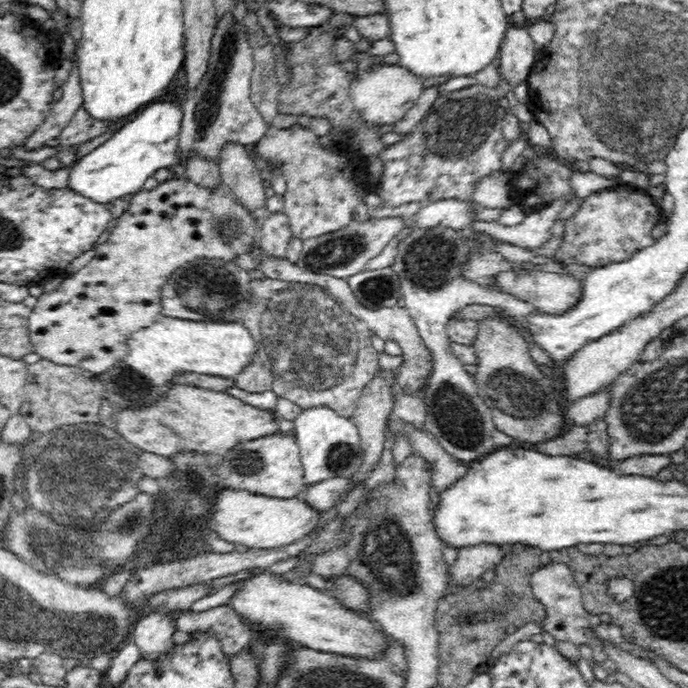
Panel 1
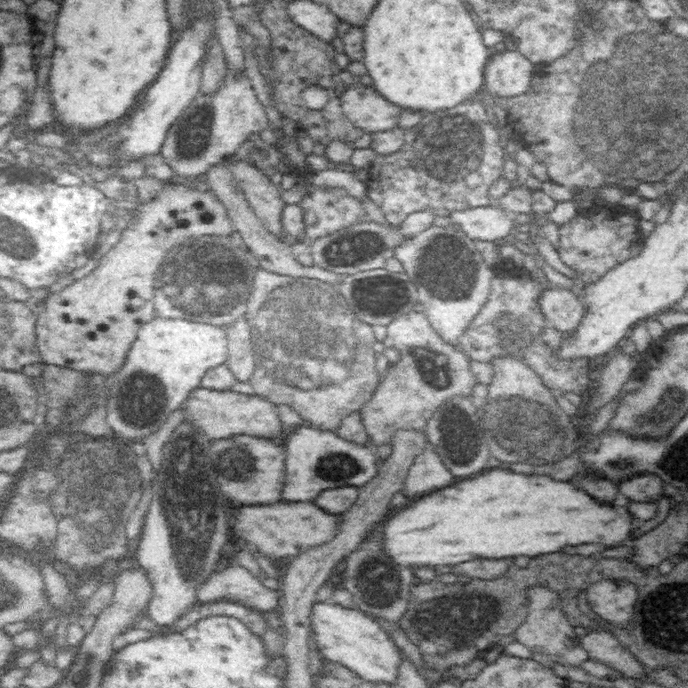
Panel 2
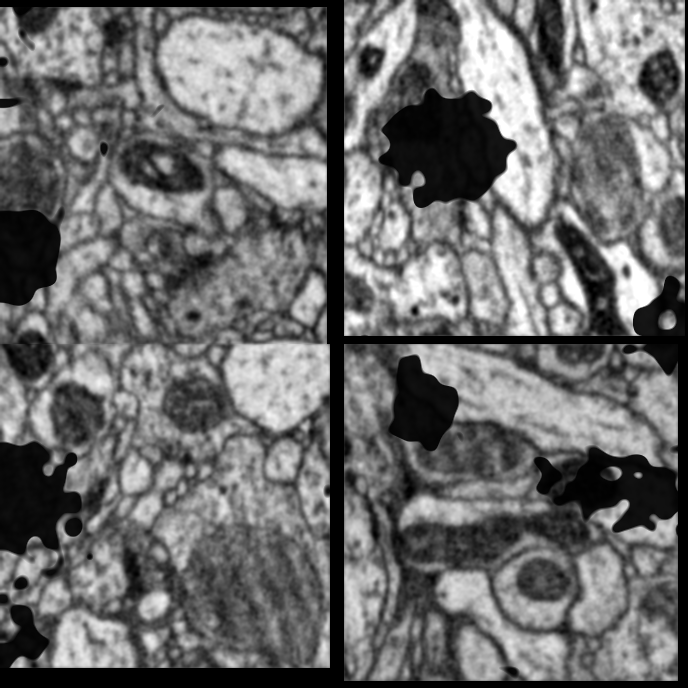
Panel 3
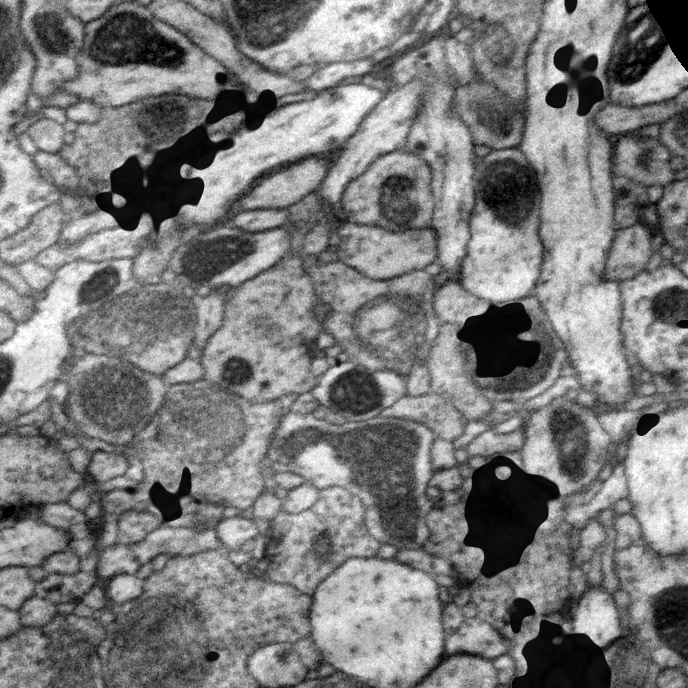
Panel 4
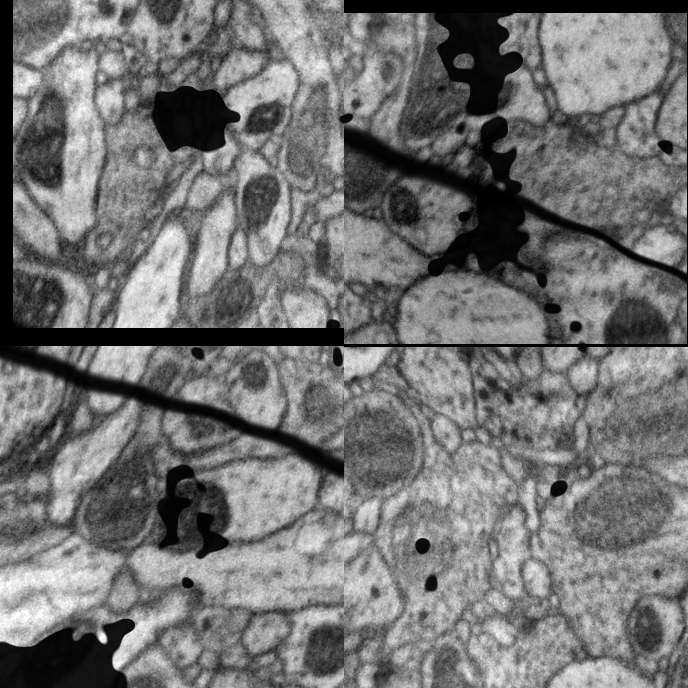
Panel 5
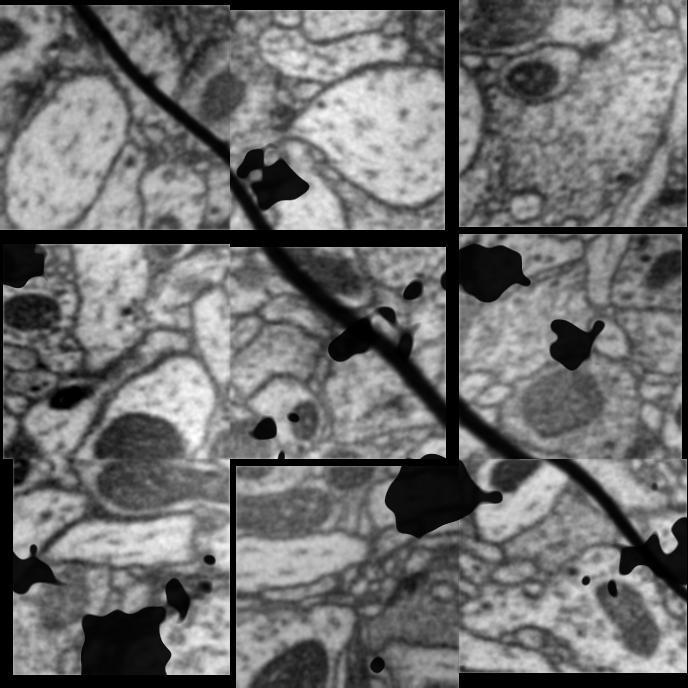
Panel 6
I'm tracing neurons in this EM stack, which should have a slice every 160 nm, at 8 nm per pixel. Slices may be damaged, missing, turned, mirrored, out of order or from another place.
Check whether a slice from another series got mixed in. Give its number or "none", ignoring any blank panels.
none

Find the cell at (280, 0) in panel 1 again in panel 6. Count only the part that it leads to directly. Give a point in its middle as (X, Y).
(286, 49)

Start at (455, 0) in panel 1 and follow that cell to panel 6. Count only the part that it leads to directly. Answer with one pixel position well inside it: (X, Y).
(396, 131)

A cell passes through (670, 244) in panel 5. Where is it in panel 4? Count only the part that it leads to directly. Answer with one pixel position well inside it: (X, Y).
(595, 618)

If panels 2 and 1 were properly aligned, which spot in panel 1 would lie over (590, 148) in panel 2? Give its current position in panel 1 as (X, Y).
(591, 128)

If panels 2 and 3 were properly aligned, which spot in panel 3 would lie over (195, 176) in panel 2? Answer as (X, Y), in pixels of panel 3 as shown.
(126, 181)

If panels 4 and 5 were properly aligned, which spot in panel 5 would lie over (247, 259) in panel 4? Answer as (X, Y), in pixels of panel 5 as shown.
(262, 246)

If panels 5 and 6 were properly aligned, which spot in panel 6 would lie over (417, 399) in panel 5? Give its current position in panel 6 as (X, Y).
(628, 361)

